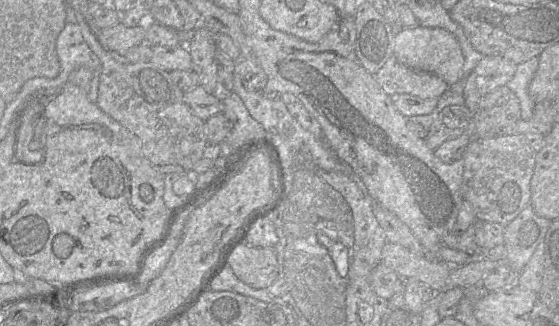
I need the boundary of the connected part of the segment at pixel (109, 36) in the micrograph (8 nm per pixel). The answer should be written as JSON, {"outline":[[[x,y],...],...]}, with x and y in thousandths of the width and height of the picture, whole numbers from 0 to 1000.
{"outline":[[[213,67],[179,92],[179,129],[191,156],[206,156],[224,172],[233,147],[261,129],[259,80],[227,83]]]}

